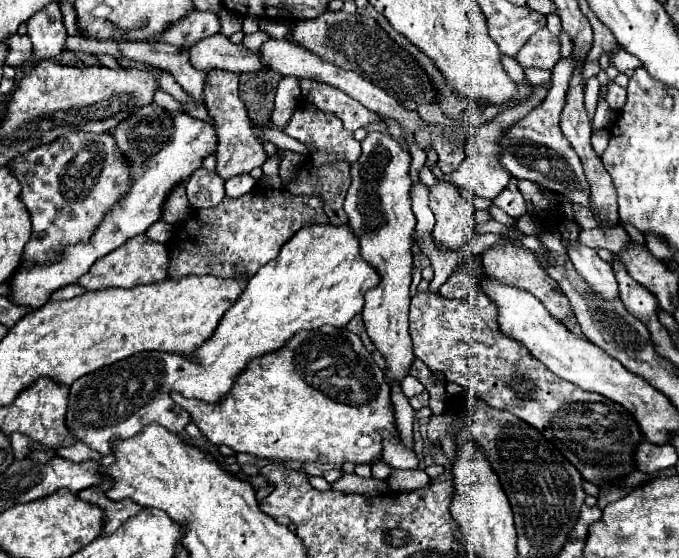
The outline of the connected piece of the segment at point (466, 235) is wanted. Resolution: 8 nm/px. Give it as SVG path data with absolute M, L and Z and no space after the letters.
M438 180L430 188L430 210L436 216L434 240L444 250L460 250L474 236L474 208L454 184Z

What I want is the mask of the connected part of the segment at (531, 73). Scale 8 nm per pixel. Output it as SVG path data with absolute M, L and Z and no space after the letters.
M524 68L524 74L526 74L526 78L528 78L528 82L530 82L532 86L540 86L540 84L550 86L550 82L552 82L552 72L550 72L550 70Z

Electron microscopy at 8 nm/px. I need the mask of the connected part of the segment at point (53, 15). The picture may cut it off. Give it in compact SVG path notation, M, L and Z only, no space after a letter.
M52 2L40 12L36 12L26 22L26 26L28 26L28 36L32 40L36 58L54 58L64 50L68 32L64 28L58 2Z

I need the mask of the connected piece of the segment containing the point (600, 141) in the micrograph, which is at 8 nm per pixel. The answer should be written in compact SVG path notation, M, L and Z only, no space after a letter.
M607 129L592 132L591 143L594 151L600 156L607 147L610 140L610 133Z

